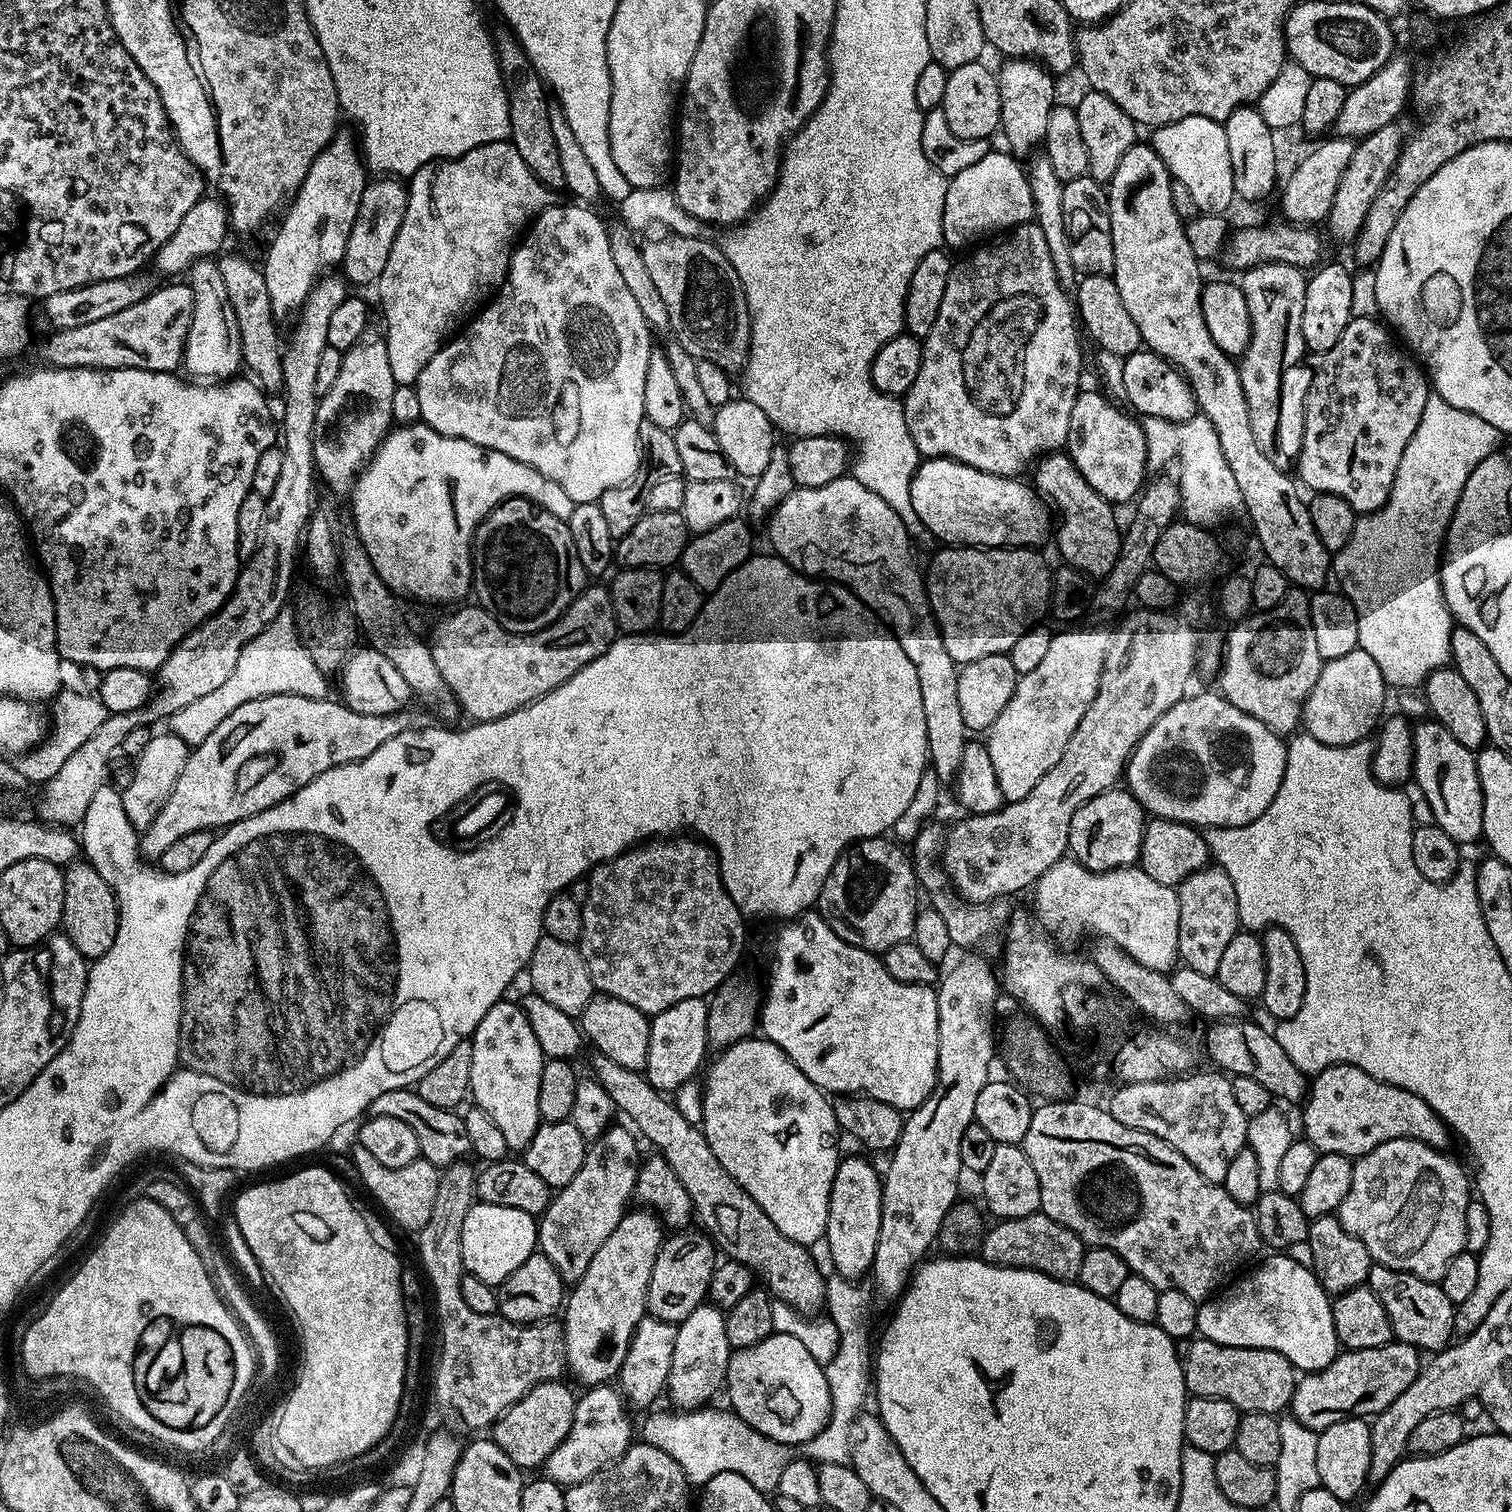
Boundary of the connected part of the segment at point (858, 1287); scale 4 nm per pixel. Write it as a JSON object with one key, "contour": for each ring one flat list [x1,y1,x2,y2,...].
{"contour":[[835,1272,829,1273,824,1285,824,1308,829,1320,842,1326,838,1354,824,1365,824,1373,832,1395,832,1415,828,1425,812,1440,802,1445,803,1451,817,1461,848,1464,852,1459,852,1441,856,1421,865,1411,864,1399,870,1396,870,1377,874,1372,874,1346,868,1342,868,1299,873,1299,873,1291,865,1285,845,1279]]}

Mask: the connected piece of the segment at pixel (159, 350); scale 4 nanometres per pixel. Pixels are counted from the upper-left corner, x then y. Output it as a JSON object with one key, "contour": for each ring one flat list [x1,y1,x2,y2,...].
{"contour":[[168,282,165,288,157,287,155,291,149,294,148,297,143,298,142,301,137,302,134,306,128,306,126,310,121,310,118,314,113,314,110,318,99,319,98,322,87,323,86,326,77,326,74,329,62,329,60,331,53,331,50,335,41,342,36,348,36,356,41,365,50,368,141,368,147,372,171,372,175,373,181,367,182,357,184,355,184,345,187,342,187,334,191,326,192,307,194,306,194,298,187,283,176,284,180,282]]}

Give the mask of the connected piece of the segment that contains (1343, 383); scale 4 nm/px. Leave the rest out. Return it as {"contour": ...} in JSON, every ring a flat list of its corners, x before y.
{"contour":[[1353,315,1346,330,1342,330,1342,338,1338,338,1330,350,1319,353,1313,359,1316,361,1311,361,1312,377,1304,408,1305,428,1294,465,1299,483,1305,489,1308,487,1309,493,1334,494,1358,514,1376,512,1386,498,1390,498,1390,486,1394,474,1398,474,1402,450,1406,450,1406,442,1414,438,1414,430,1418,430,1418,422,1422,422,1422,410,1426,410,1426,398,1430,395,1430,381,1423,367,1401,347,1397,337,1376,320]]}

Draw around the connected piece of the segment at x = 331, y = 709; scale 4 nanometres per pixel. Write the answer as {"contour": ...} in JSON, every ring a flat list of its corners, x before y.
{"contour":[[291,695,262,697,246,702,227,715,211,730,205,741,189,751,186,766,182,766,182,774,178,774,178,782,174,782,170,798,166,798,166,806,162,806,162,810,158,810,158,818,154,818,154,822,143,829,140,836,141,856,149,862,159,861,161,854,173,842,178,842,178,838,186,838,186,834,194,834,198,830,223,830,254,814,262,814,262,810,270,810,283,800,289,800,302,786,326,770,358,762,374,754,378,746,390,742,394,734,402,734,410,727,407,711,392,716,360,714,339,699,332,699]]}

